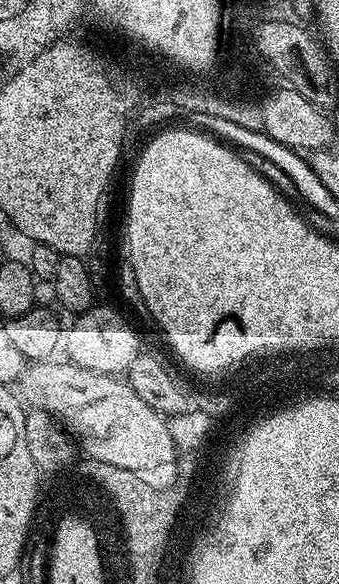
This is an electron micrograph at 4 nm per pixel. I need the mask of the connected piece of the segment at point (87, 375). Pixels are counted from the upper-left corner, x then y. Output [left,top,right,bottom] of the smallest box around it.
[18,362,178,490]

